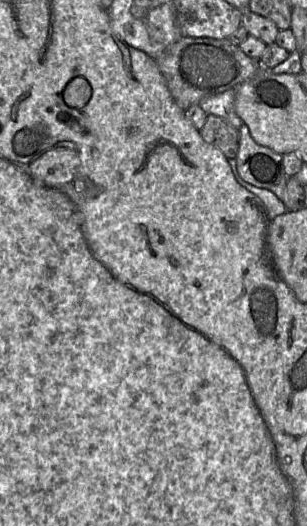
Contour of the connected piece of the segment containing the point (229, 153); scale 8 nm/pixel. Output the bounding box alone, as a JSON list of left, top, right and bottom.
[199,115,239,159]

